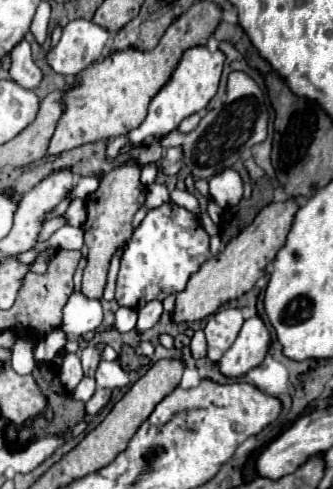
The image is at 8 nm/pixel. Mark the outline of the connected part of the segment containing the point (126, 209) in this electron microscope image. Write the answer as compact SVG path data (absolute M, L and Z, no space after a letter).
M123 165L103 175L99 189L87 197L87 221L83 223L87 253L87 267L83 273L83 295L91 299L103 297L107 285L107 271L111 257L119 247L125 247L133 235L133 217L137 209L145 203L147 189L139 181L141 169L135 165Z

